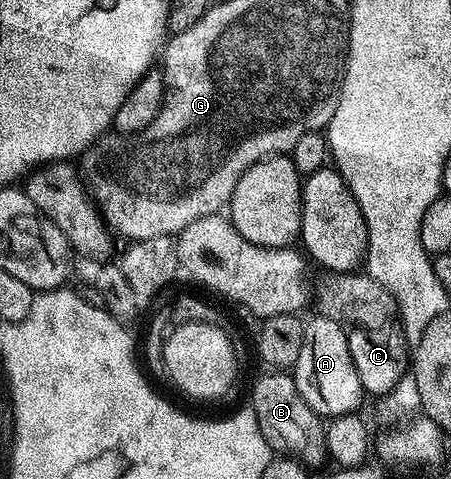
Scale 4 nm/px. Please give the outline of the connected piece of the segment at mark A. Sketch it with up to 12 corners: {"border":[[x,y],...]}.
{"border":[[309,318],[291,370],[325,420],[360,411],[367,395],[346,327]]}

